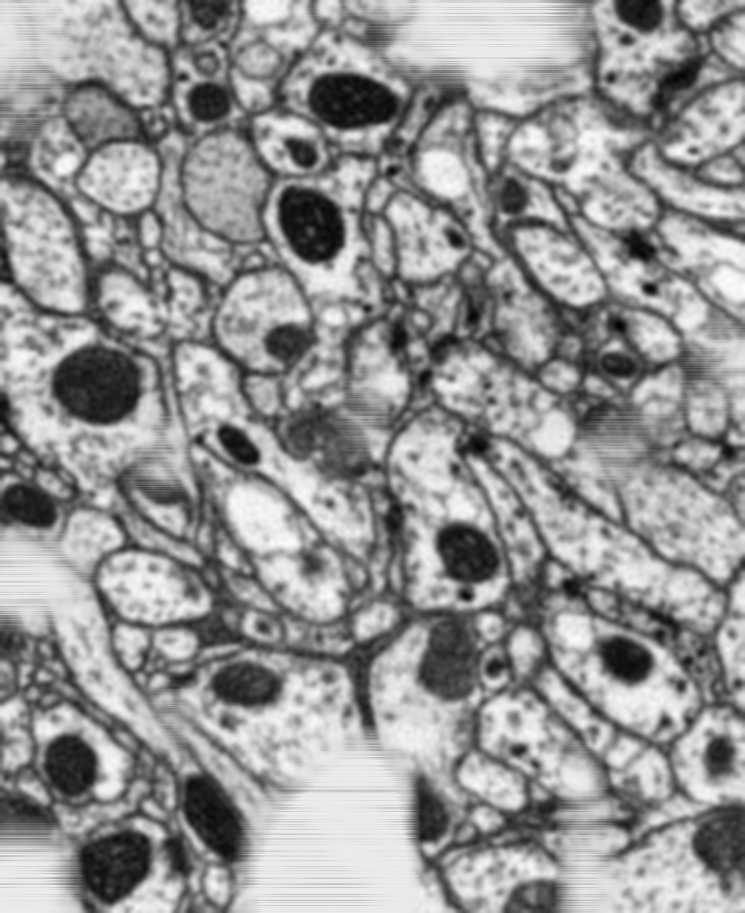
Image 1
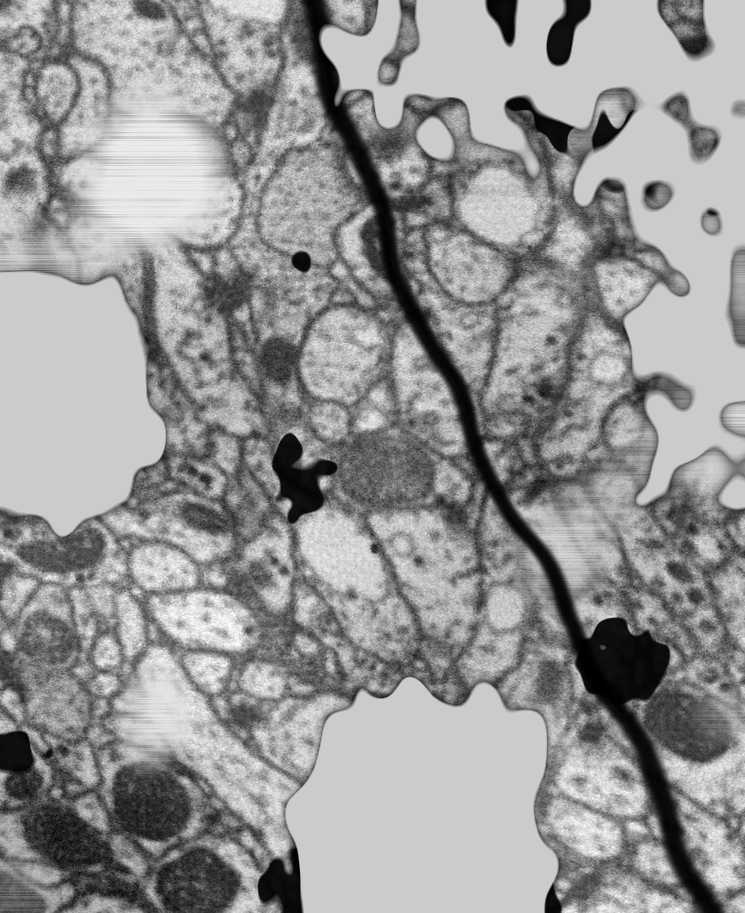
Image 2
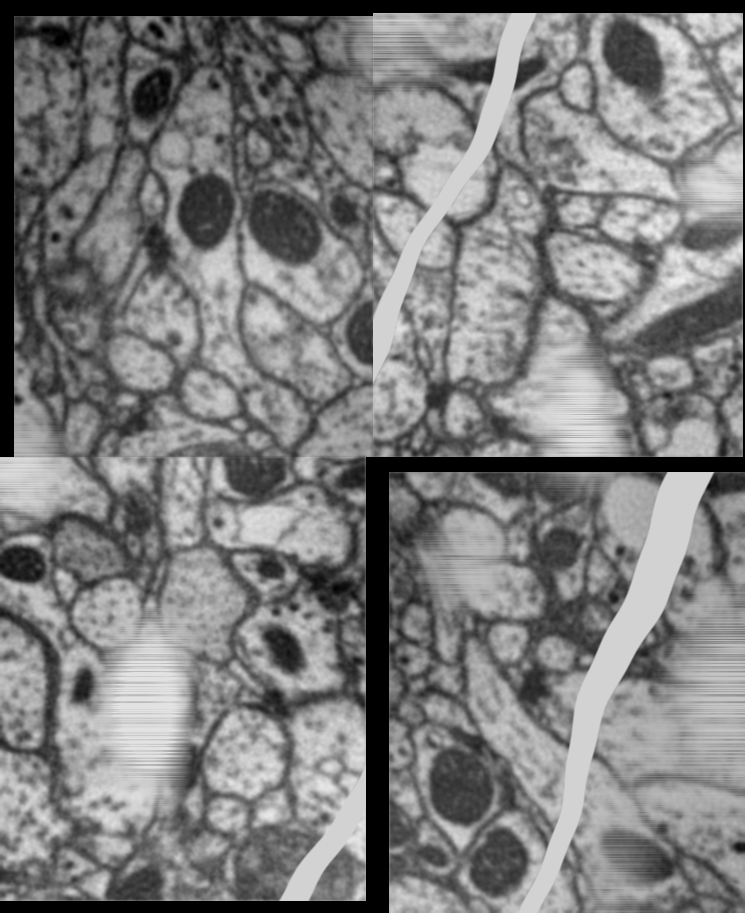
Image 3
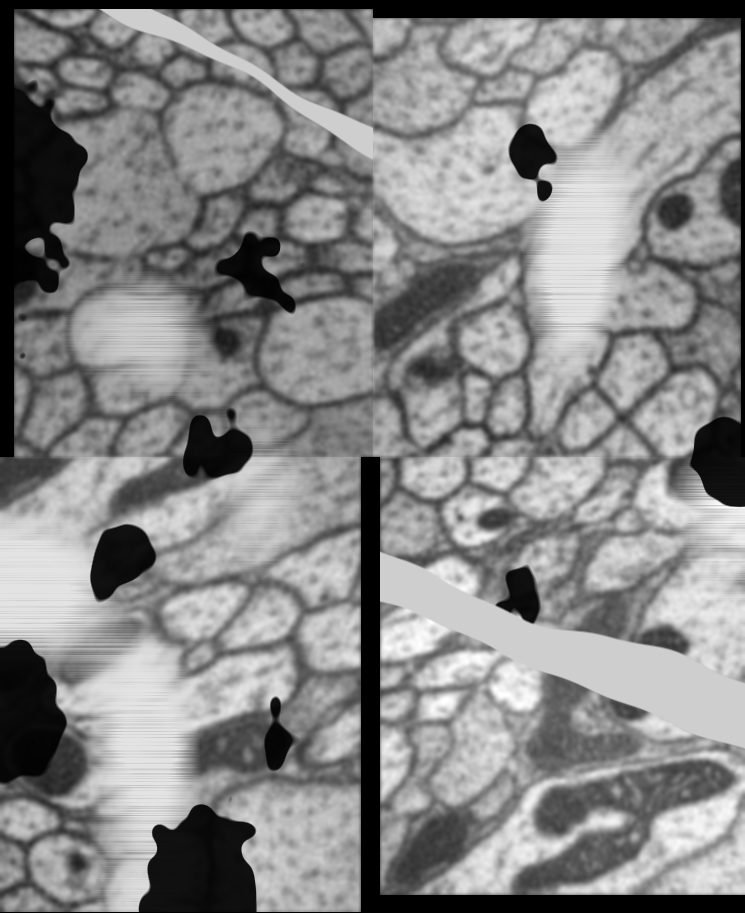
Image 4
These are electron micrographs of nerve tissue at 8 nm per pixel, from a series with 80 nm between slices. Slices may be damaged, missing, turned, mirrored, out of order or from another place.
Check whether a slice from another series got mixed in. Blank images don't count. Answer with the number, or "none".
4

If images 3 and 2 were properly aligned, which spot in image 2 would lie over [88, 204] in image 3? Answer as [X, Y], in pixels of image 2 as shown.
[501, 674]

